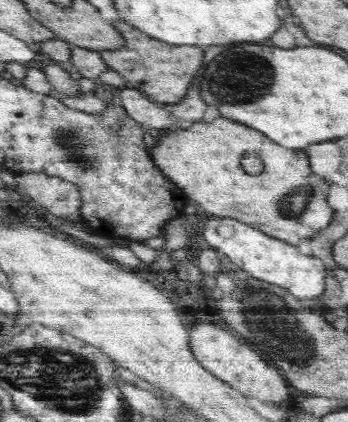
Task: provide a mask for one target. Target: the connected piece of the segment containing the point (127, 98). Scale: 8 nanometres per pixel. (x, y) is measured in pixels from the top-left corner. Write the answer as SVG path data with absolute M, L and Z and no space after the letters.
M122 88L119 91L121 104L126 113L147 128L173 128L175 117L160 108L160 103L147 98L142 92Z

